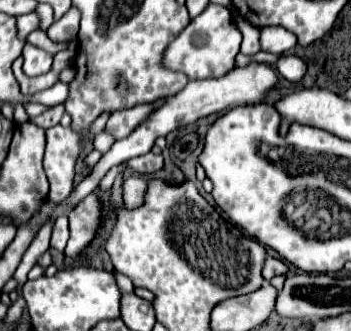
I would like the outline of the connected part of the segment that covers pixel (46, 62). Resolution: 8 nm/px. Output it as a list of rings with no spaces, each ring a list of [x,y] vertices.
[[[26,44],[24,46],[24,74],[26,76],[40,76],[40,74],[46,74],[52,66],[52,56],[32,44]]]

